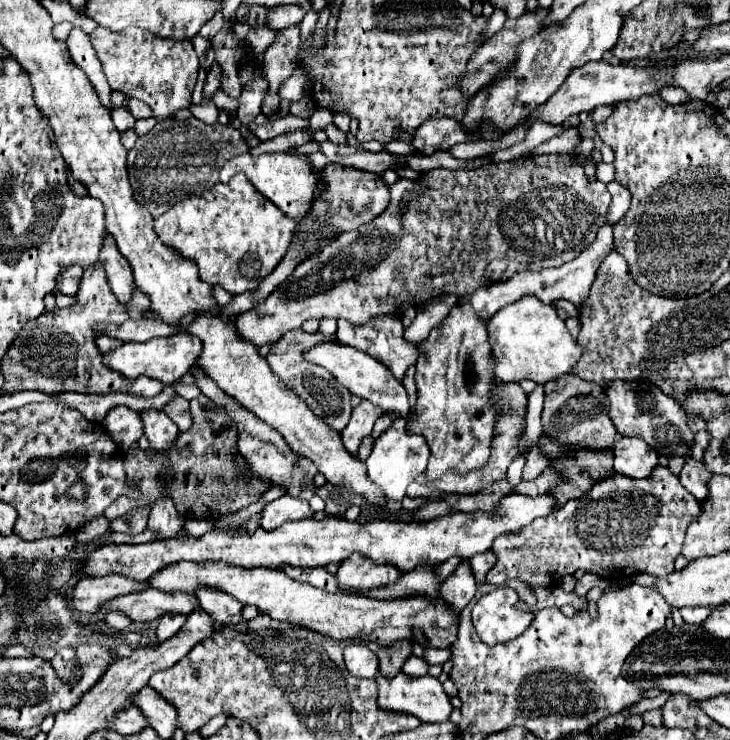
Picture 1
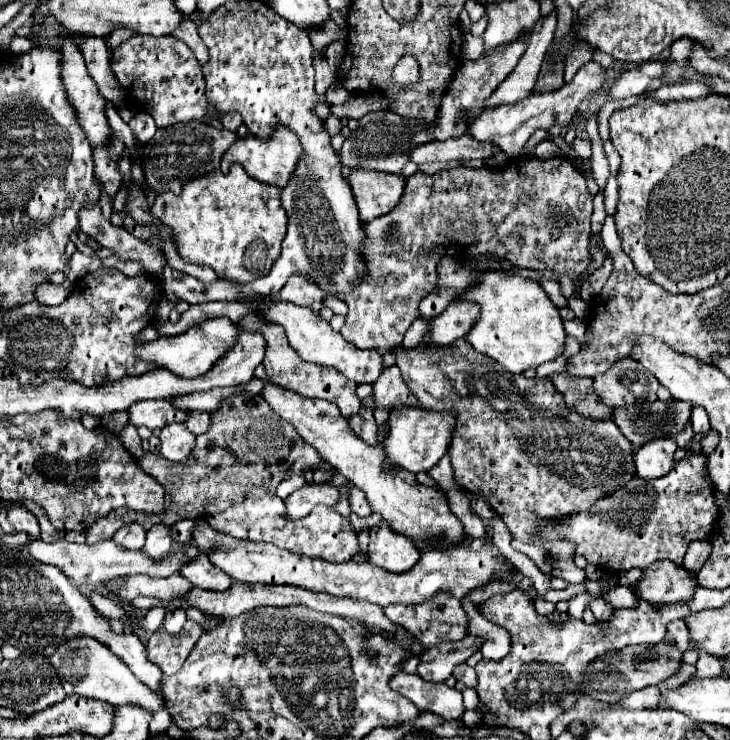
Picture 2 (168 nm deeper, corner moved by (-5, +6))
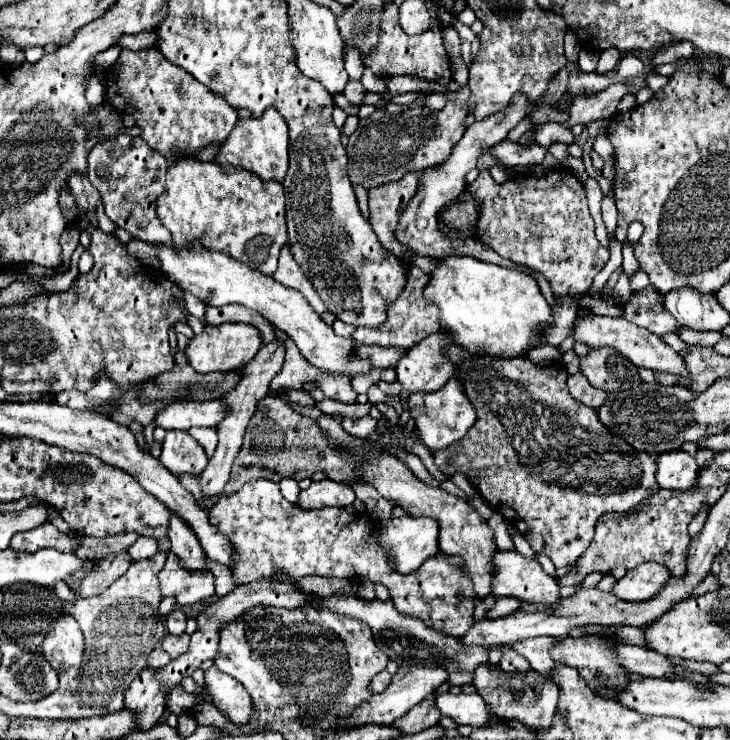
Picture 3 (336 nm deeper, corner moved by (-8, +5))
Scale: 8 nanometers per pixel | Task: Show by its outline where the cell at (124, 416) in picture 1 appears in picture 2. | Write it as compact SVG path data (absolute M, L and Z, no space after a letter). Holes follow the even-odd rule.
M168 400L136 402L136 406L132 406L132 410L128 410L128 414L130 414L130 424L134 424L136 428L146 426L150 430L160 430L170 422L188 420L188 412L182 408L176 408Z

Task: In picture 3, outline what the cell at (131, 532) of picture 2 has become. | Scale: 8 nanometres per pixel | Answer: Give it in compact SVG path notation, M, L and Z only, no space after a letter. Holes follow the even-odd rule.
M127 549L121 553L107 555L107 559L103 559L99 567L95 567L95 571L83 579L81 587L77 589L77 595L91 597L91 595L103 593L117 577L121 577L127 571L129 565L131 565L131 559L127 559Z

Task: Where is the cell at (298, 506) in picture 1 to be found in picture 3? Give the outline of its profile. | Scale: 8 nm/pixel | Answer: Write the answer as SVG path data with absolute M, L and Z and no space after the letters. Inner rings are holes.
M323 479L319 483L311 483L309 489L299 493L297 507L303 509L321 509L321 507L347 507L355 501L355 491L339 481Z

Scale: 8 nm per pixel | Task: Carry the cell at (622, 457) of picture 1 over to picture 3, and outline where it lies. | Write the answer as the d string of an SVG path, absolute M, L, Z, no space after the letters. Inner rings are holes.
M677 449L677 451L657 457L655 477L657 477L659 487L663 489L687 491L695 487L697 471L699 471L699 465L695 463L695 459L689 453Z

